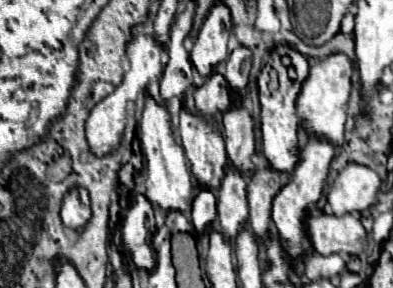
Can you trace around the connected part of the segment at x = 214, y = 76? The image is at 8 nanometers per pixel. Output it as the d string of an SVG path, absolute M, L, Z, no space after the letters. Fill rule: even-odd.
M217 71L205 77L203 85L193 87L193 97L197 111L209 117L219 117L225 109L229 109L229 101L231 101L229 85L225 77L219 75Z

